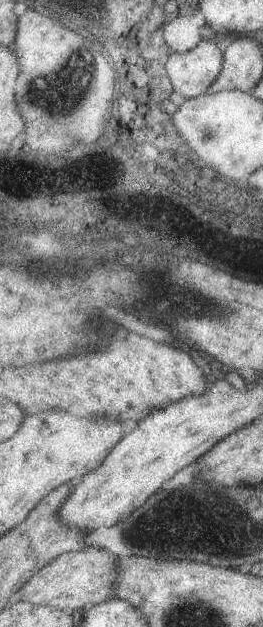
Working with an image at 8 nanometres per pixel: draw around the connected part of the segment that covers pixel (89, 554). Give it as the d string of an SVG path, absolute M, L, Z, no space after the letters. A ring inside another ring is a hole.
M89 546L82 551L70 551L52 560L21 590L16 598L26 603L54 607L67 611L84 611L116 598L116 579L120 577L120 557L104 547Z

